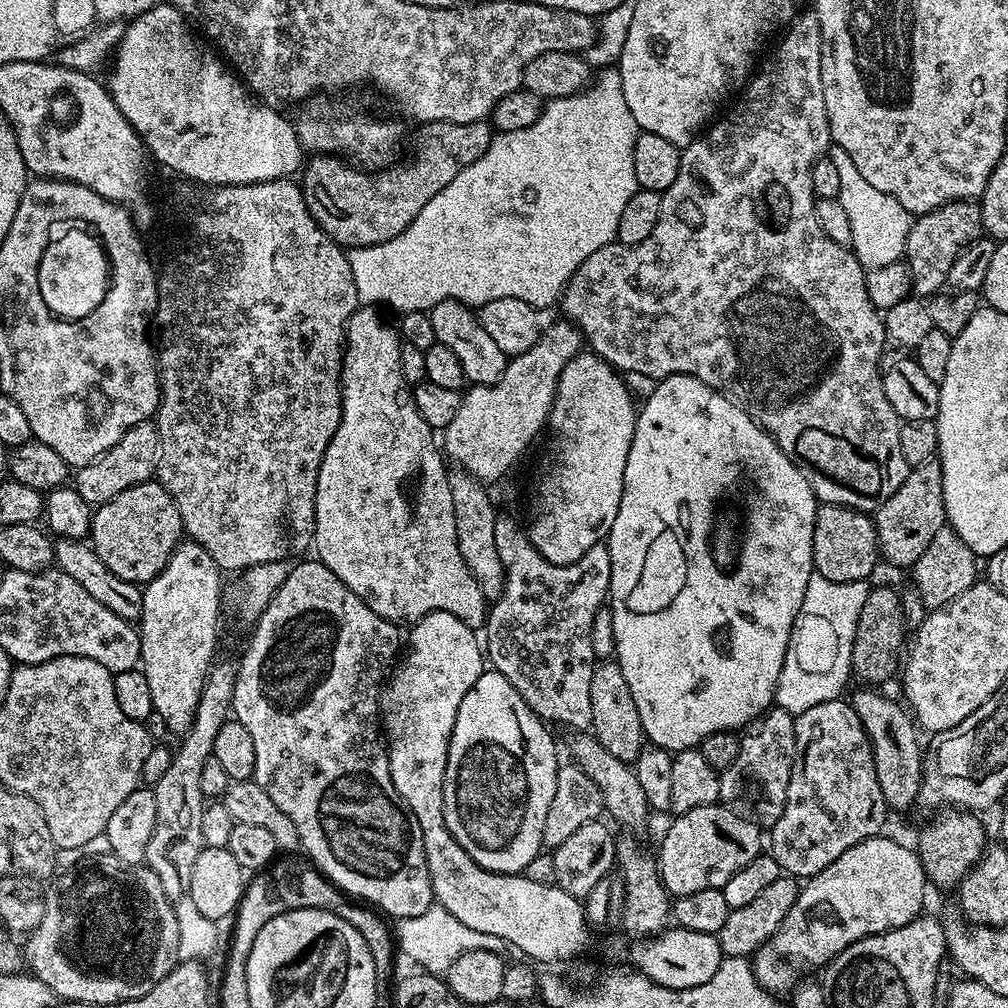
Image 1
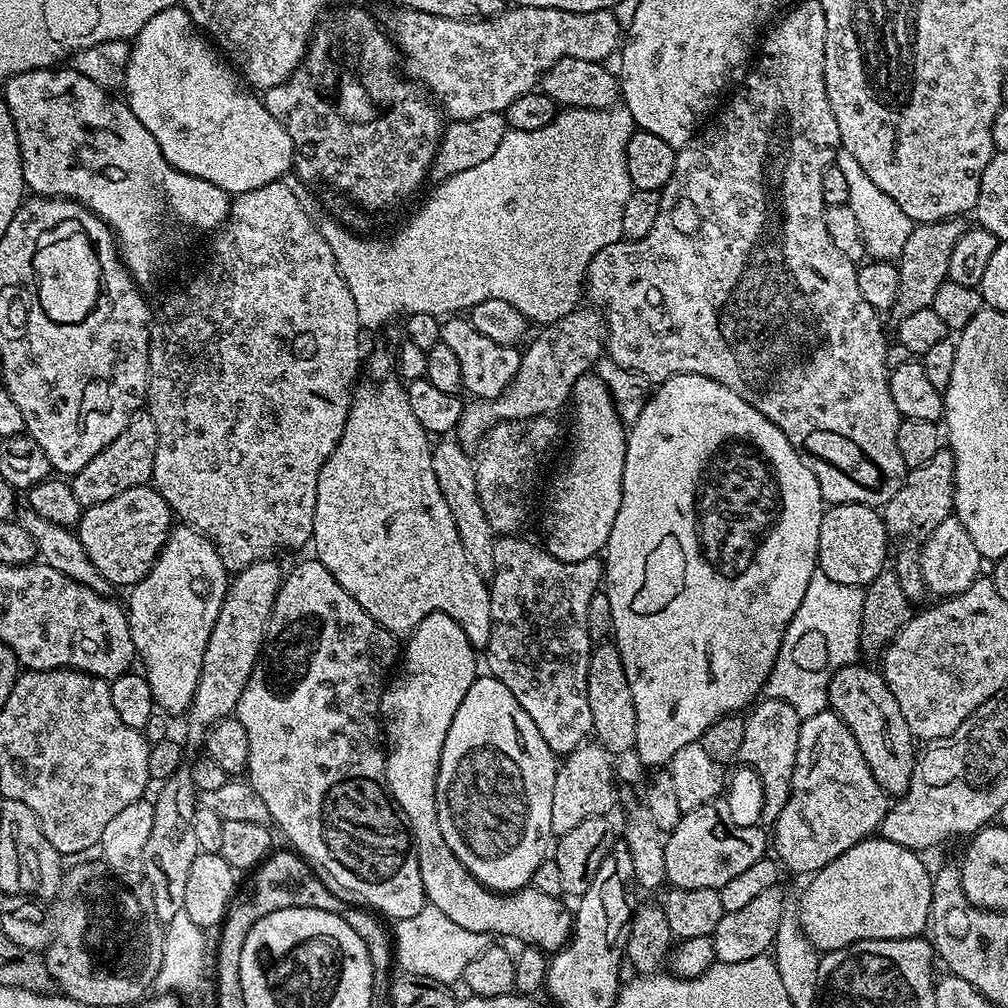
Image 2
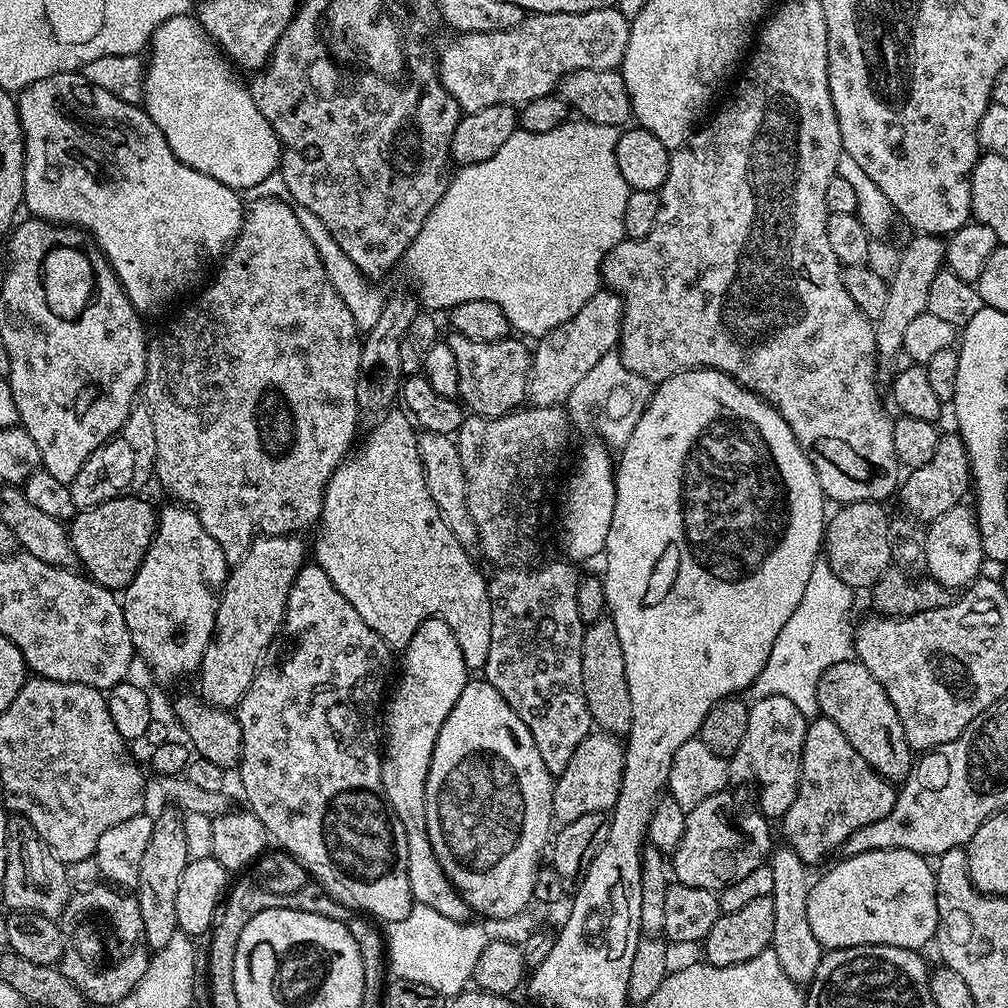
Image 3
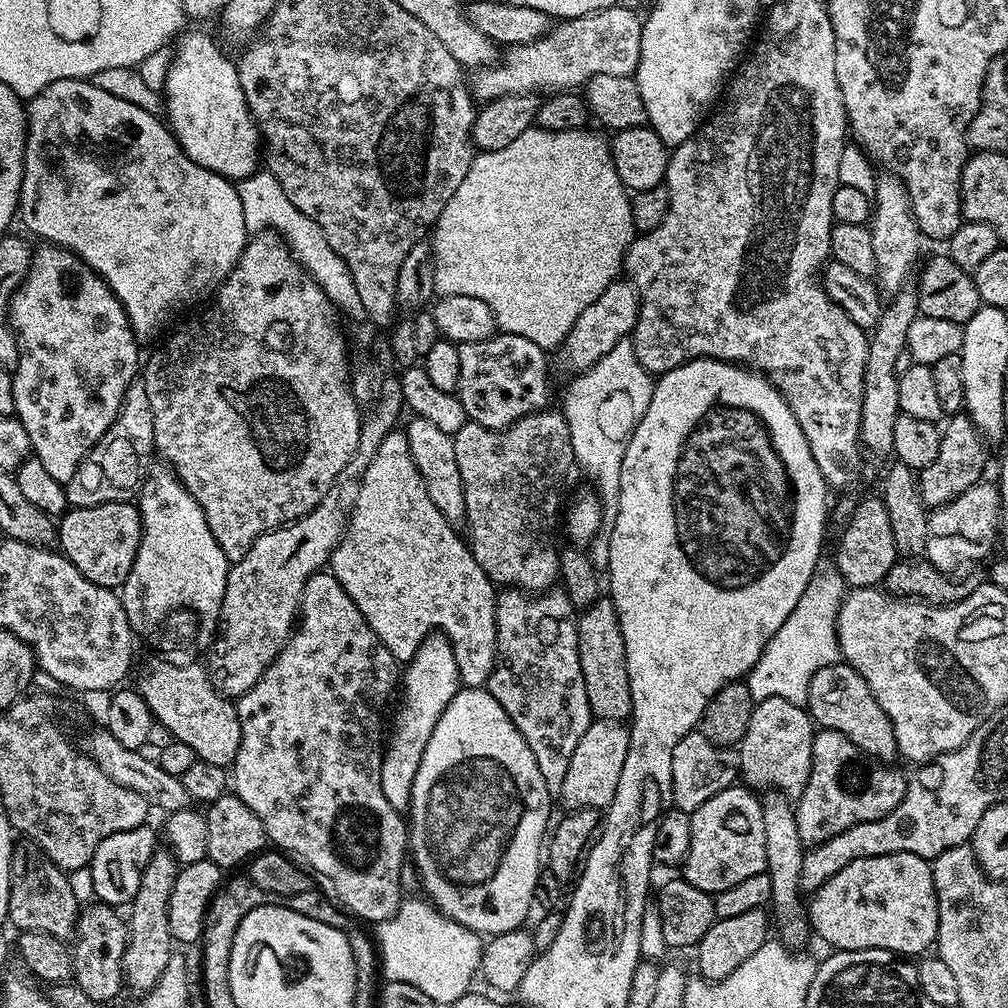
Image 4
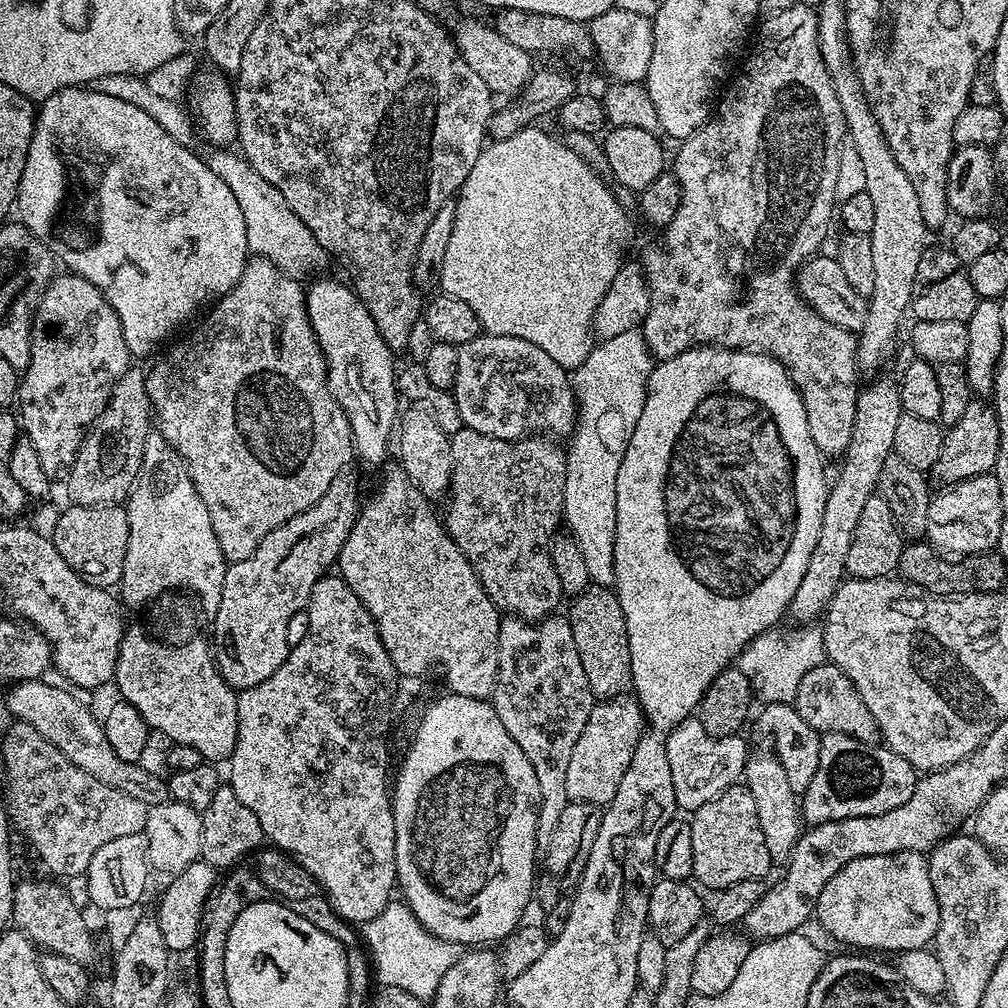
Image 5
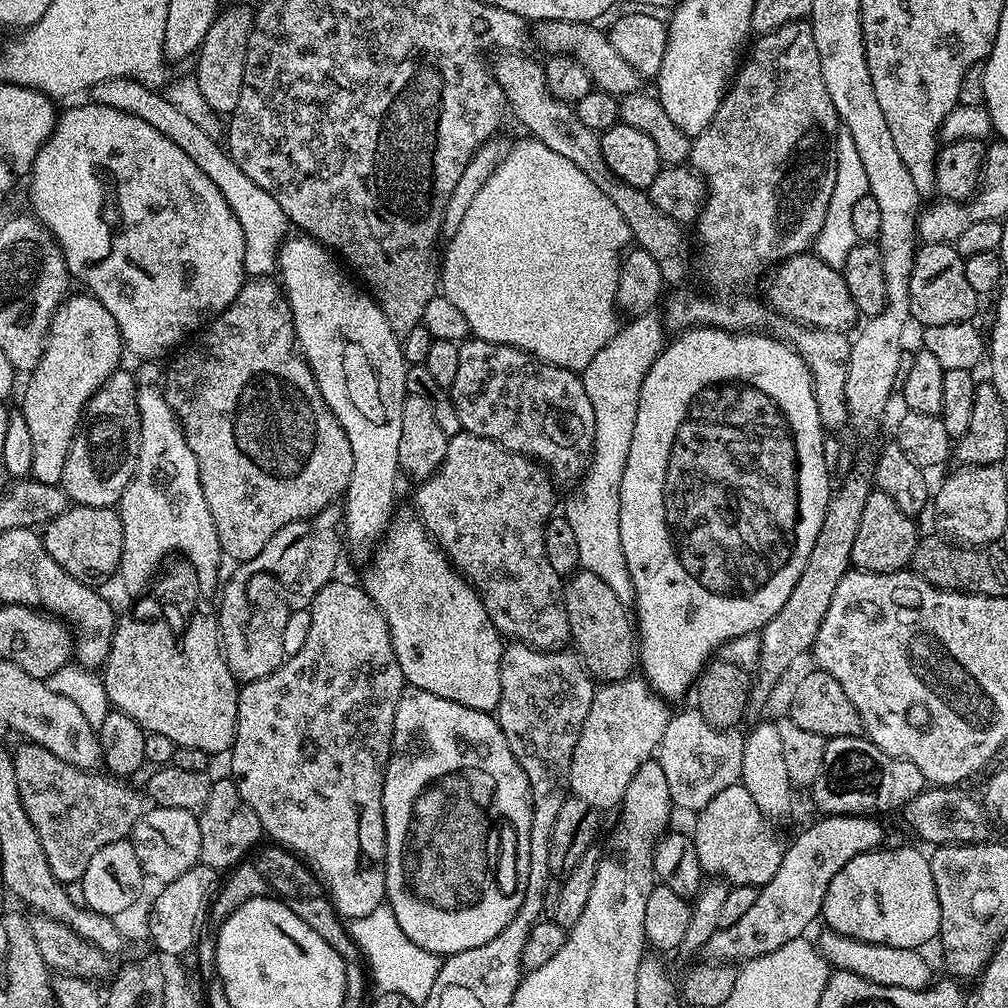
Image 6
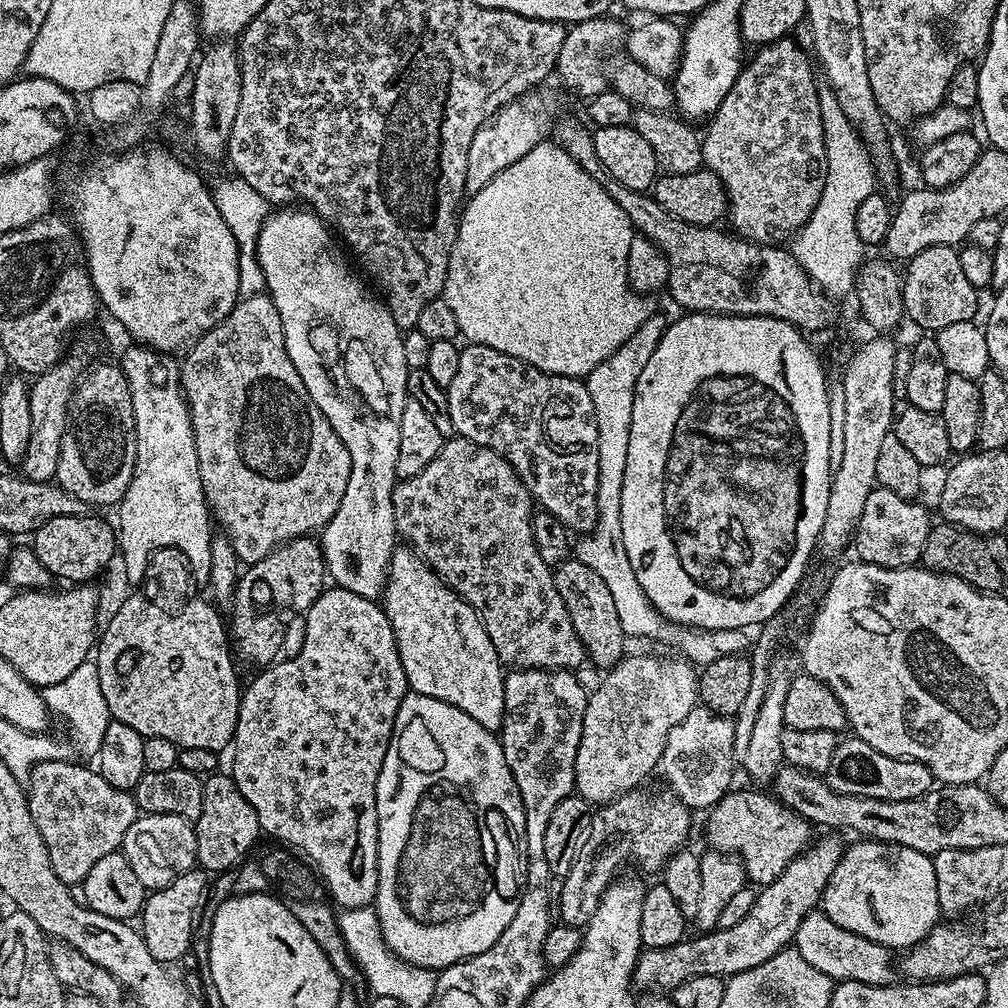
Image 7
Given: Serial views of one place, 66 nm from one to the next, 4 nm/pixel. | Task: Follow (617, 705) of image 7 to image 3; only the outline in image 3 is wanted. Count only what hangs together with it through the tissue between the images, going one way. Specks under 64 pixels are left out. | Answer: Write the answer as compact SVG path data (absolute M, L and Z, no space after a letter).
M599 730L589 731L588 736L578 742L566 770L555 777L552 786L552 815L561 825L574 822L574 818L582 818L582 814L611 813L622 796L624 750L625 745L617 737Z

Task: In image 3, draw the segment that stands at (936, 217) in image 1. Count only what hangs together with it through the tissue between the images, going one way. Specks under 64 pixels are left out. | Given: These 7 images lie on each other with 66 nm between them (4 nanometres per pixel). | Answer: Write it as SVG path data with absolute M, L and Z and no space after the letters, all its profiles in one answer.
M916 234L913 240L900 252L900 261L896 264L892 276L888 280L886 306L882 306L882 314L874 318L874 338L876 339L876 355L881 361L892 360L904 350L904 335L910 322L928 310L930 285L934 282L934 274L945 267L945 241L938 236Z

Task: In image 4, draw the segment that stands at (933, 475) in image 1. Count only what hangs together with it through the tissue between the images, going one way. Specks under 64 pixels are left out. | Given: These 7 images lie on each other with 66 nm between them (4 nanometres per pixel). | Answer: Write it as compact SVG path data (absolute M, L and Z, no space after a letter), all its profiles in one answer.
M952 414L947 417L948 425L943 425L938 442L938 455L930 466L919 469L918 483L920 497L924 507L931 510L941 508L946 502L958 498L970 486L981 483L984 467L988 464L988 452L985 441L972 425L972 419L966 414Z

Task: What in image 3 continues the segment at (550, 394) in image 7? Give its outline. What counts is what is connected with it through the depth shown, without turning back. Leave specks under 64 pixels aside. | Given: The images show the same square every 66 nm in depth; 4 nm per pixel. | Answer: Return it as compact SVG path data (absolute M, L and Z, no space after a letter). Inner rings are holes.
M452 332L447 337L450 350L458 362L459 399L469 413L485 418L515 412L528 395L528 377L532 370L532 354L523 339L505 338L490 342L474 342L462 334ZM524 343L524 344L523 344Z

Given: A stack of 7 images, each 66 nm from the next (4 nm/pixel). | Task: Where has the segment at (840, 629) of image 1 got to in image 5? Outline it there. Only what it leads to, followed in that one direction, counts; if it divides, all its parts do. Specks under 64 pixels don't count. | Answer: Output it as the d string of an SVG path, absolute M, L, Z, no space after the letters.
M796 626L793 632L779 636L776 630L756 636L741 650L738 667L749 678L755 699L764 704L792 704L798 694L798 682L814 666L825 663L824 634L816 626Z

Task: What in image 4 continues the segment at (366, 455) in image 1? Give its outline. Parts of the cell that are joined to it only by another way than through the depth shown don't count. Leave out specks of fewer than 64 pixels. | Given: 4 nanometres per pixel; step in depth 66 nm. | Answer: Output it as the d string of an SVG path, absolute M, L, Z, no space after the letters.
M403 431L386 434L382 446L369 460L358 481L356 500L348 514L348 528L340 545L332 552L330 571L338 578L342 590L350 594L354 606L366 618L370 630L378 634L382 646L390 650L397 662L414 658L418 646L427 636L438 631L444 634L454 650L461 685L479 688L487 685L492 667L496 665L496 598L497 589L491 578L474 558L471 548L455 527L430 502L422 474L414 466L408 437Z

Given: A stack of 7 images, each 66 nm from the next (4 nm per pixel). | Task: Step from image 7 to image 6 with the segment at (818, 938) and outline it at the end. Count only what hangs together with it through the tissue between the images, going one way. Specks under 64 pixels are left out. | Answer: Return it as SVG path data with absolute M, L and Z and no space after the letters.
M824 930L818 939L820 955L833 969L853 972L875 984L898 986L906 990L923 990L933 983L932 968L923 955L915 948L899 948L885 944L871 944L865 940L855 940L831 930Z

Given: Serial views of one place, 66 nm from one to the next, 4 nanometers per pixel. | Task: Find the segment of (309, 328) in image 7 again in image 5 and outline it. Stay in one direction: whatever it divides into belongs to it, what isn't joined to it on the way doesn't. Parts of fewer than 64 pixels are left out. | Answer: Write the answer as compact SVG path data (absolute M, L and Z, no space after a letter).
M316 280L307 285L308 317L324 360L328 363L328 389L346 414L352 427L352 442L357 457L380 464L388 456L388 439L393 439L402 400L396 390L394 354L386 346L370 310L347 283Z

